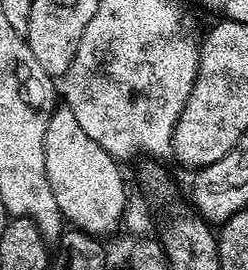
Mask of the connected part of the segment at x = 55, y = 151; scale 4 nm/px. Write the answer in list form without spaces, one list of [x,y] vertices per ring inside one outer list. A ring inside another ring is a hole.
[[[55,108],[44,139],[44,155],[48,183],[52,183],[52,195],[56,195],[56,207],[60,207],[63,218],[73,228],[99,239],[106,239],[109,233],[123,228],[128,192],[118,170],[119,162],[81,129],[70,109]]]

